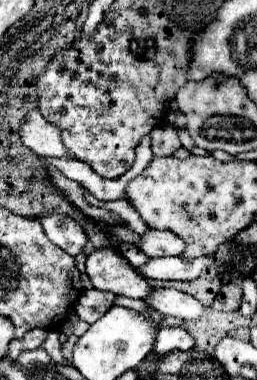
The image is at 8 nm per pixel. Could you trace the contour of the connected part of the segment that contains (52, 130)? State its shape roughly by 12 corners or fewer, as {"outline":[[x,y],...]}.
{"outline":[[38,110],[20,128],[22,142],[40,156],[78,160],[60,128]]}

